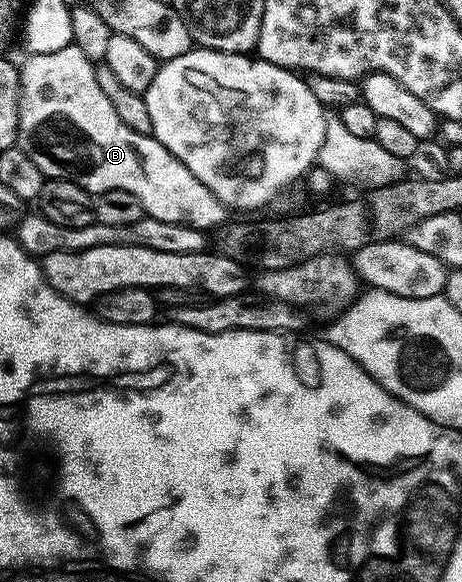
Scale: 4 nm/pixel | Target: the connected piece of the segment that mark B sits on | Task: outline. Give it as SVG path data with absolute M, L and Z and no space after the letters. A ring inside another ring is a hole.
M71 46L57 49L53 53L28 54L26 58L27 60L21 63L19 73L17 145L25 153L29 153L33 165L41 169L43 176L49 179L73 181L90 191L92 196L105 193L109 189L126 189L129 193L133 193L133 197L137 197L137 201L141 201L144 212L157 221L183 223L187 227L196 227L199 231L206 232L210 232L211 227L222 228L228 222L228 207L209 188L201 185L201 181L197 181L197 177L193 177L193 173L189 173L189 169L185 169L185 165L177 161L177 157L173 157L173 153L169 153L165 145L158 143L151 135L142 135L129 129L129 125L125 125L125 121L117 117L113 105L109 105L109 97L101 97L100 94L89 99L71 99ZM71 117L87 133L95 137L95 139L83 139L83 169L81 169L81 159L77 159L71 169Z

